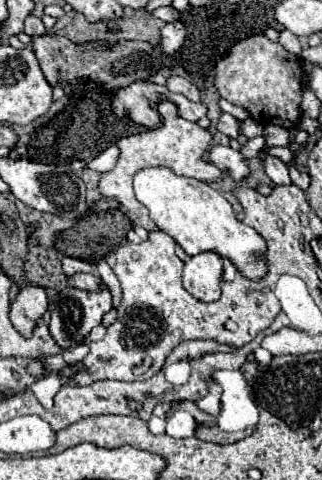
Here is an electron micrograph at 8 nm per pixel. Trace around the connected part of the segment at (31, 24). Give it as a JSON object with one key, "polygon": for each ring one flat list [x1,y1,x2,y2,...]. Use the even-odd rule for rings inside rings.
{"polygon":[[29,16,25,20,25,34,29,34,29,36,41,36,41,34,45,34,45,24,41,22,41,18]]}

